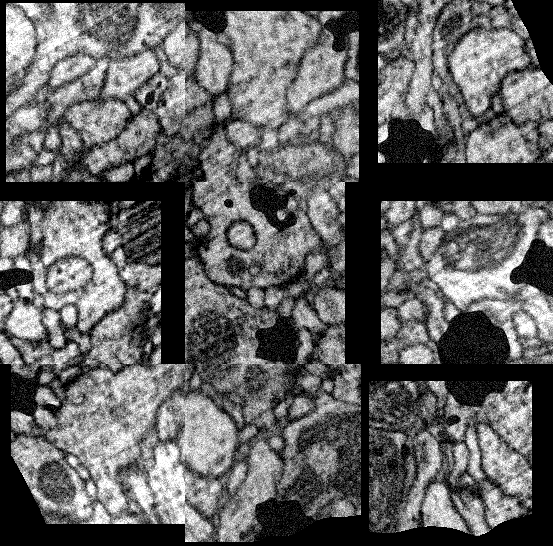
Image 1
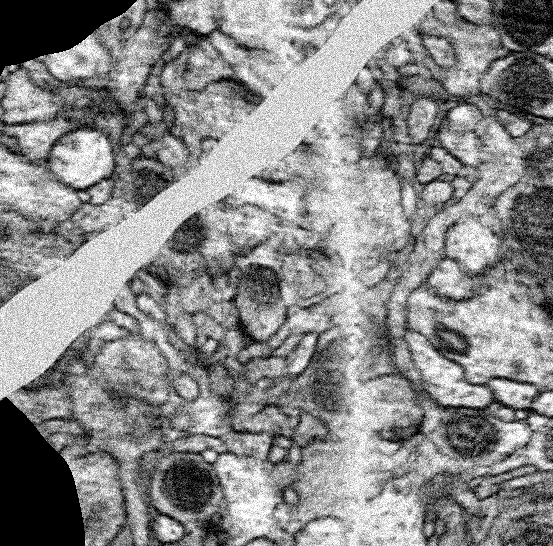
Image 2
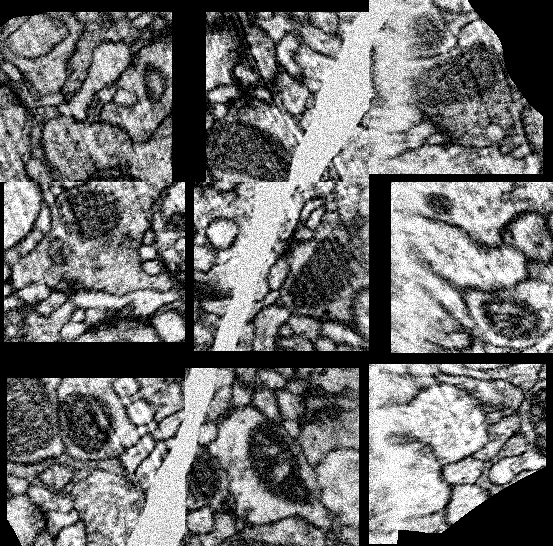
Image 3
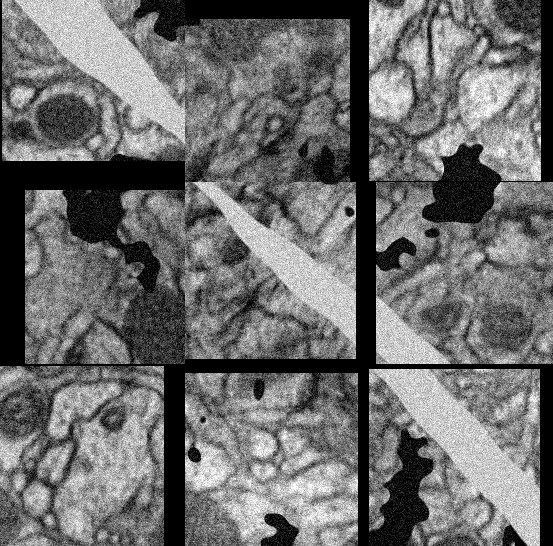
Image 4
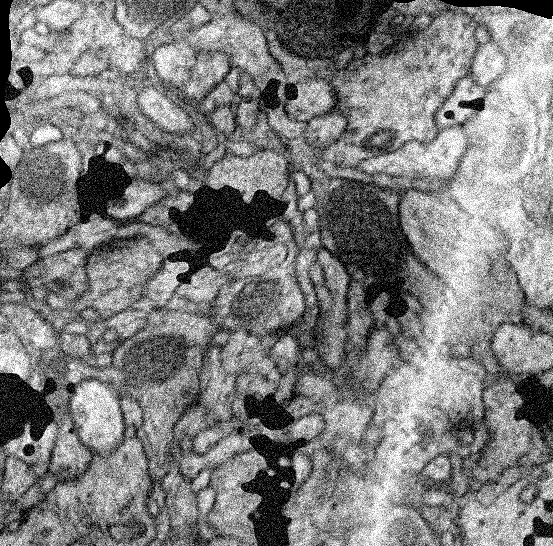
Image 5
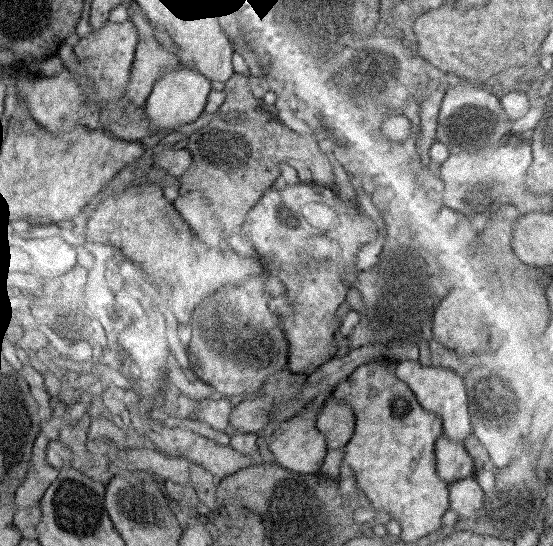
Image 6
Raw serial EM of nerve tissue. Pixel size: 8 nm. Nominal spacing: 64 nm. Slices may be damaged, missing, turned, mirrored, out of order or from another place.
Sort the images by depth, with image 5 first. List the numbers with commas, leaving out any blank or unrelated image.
5, 2, 4, 6, 3, 1

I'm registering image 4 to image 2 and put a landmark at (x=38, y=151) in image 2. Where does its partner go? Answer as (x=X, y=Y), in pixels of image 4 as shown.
(x=404, y=48)

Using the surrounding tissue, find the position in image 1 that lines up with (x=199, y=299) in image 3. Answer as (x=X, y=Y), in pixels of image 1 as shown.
(x=304, y=275)

